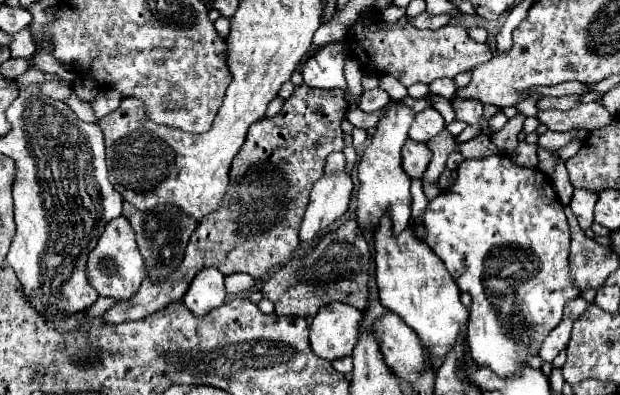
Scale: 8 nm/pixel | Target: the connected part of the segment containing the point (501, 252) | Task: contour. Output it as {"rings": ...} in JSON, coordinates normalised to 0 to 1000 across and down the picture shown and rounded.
{"rings":[[[813,390],[781,405],[750,403],[735,433],[735,466],[710,486],[687,527],[687,597],[681,608],[687,608],[716,663],[739,729],[761,749],[758,795],[768,790],[771,800],[771,825],[755,825],[761,916],[768,927],[787,927],[810,957],[835,952],[852,906],[868,896],[877,856],[903,820],[913,765],[935,749],[919,699],[916,557],[897,486],[884,471],[881,441],[832,420]]]}

